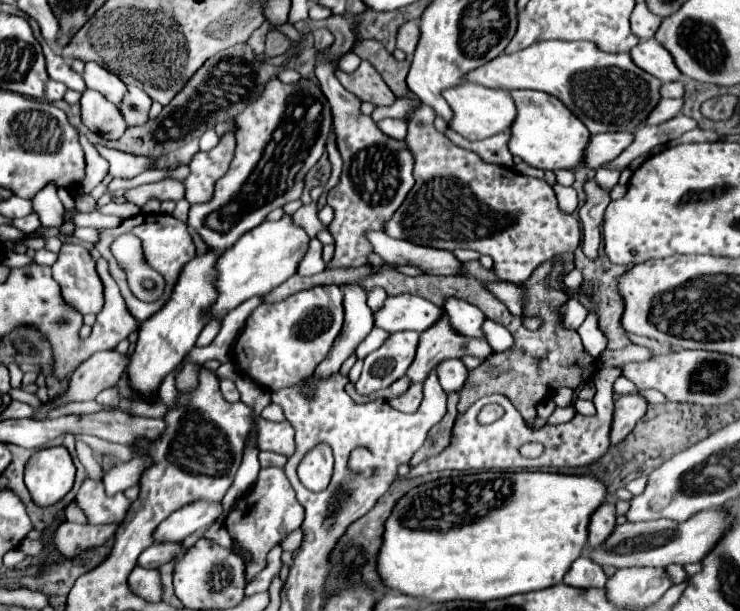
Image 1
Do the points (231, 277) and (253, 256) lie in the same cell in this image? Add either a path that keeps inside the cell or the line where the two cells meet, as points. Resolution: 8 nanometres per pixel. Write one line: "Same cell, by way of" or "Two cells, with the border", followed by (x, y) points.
Same cell, by way of (242, 265)

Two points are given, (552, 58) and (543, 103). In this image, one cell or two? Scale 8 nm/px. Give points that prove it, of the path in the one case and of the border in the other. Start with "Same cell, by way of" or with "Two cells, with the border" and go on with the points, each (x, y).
Two cells, with the border (518, 90), (528, 89), (547, 92), (558, 98), (559, 101), (562, 101), (563, 105), (566, 105), (567, 109), (570, 110)

